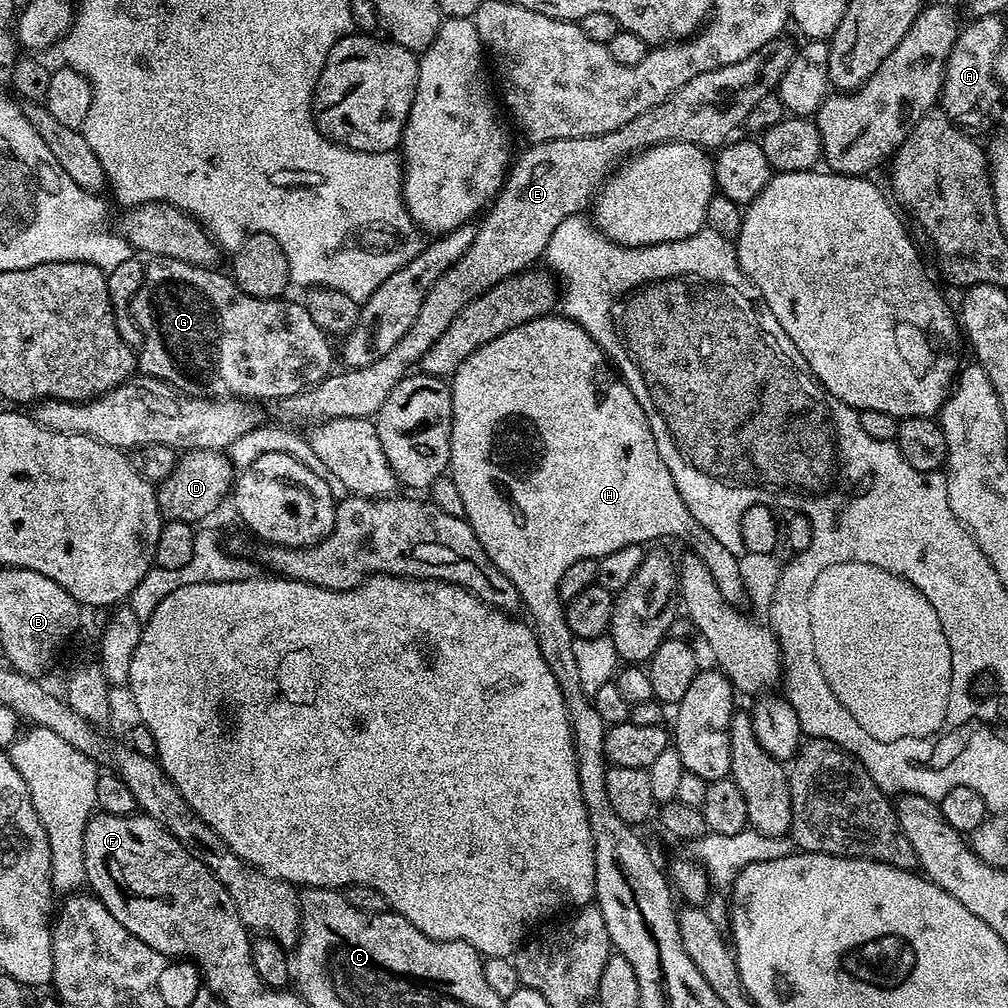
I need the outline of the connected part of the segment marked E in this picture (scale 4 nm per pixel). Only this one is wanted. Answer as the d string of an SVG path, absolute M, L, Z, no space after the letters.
M784 39L772 40L766 46L762 46L762 50L750 54L750 58L742 58L742 62L734 62L730 66L722 66L713 72L698 74L698 78L690 78L690 82L686 82L686 86L670 94L666 102L646 110L646 114L638 114L638 118L626 122L626 126L618 126L618 130L610 130L610 134L587 136L586 138L537 140L529 143L527 145L529 148L517 160L515 157L503 188L500 189L496 199L479 221L478 238L474 238L474 243L471 244L470 250L466 250L463 258L454 262L454 266L450 266L436 279L434 286L430 286L426 298L422 298L422 306L418 310L418 318L414 318L414 326L406 330L404 337L390 349L390 354L382 354L382 358L378 358L372 364L367 364L364 368L333 371L322 383L293 396L285 396L278 404L281 418L308 424L307 426L315 426L334 418L367 420L375 417L382 402L390 398L390 390L394 390L394 386L398 386L400 379L409 375L419 365L426 350L430 350L430 346L434 346L434 342L442 338L442 333L449 328L450 322L454 322L456 315L474 298L478 298L507 276L515 276L517 272L531 269L535 265L532 263L539 256L541 259L547 253L548 243L554 230L558 230L558 226L562 226L566 218L581 215L595 201L596 193L601 191L604 182L626 160L643 152L645 148L674 142L697 144L699 148L705 150L719 149L733 135L731 132L739 124L743 125L747 121L750 110L754 110L754 106L758 106L762 98L773 95L779 89L780 79L782 74L786 74L786 66L790 66L794 51L794 44Z

